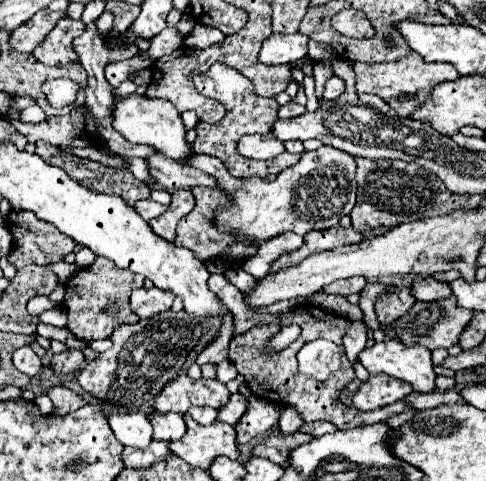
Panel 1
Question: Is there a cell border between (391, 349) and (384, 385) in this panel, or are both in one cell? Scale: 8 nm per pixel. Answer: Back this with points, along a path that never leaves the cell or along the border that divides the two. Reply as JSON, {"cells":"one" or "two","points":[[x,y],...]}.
{"cells":"two","points":[[370,375],[392,376],[393,378],[397,378],[397,380],[408,382],[413,387],[414,391]]}

